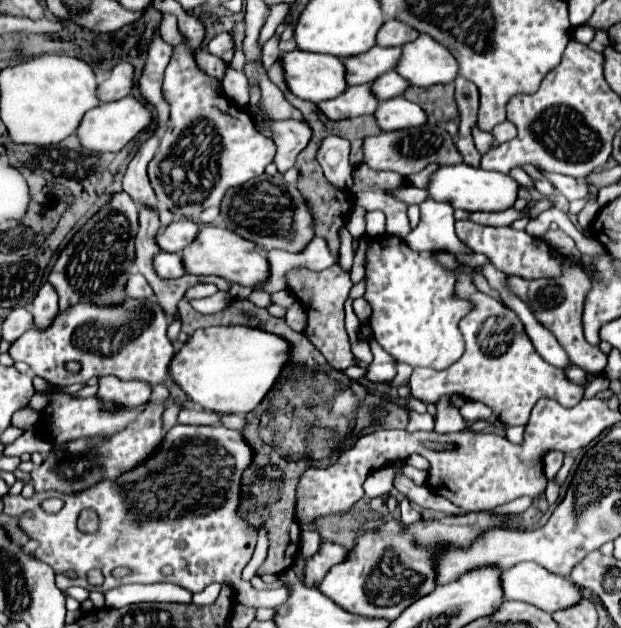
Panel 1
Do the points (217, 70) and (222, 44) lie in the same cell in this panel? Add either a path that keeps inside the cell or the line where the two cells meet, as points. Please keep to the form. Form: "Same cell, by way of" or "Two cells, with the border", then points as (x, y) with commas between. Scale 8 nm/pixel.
Two cells, with the border (206, 47), (210, 54), (218, 56), (218, 58), (222, 58), (222, 60), (224, 60), (224, 62), (226, 63)

